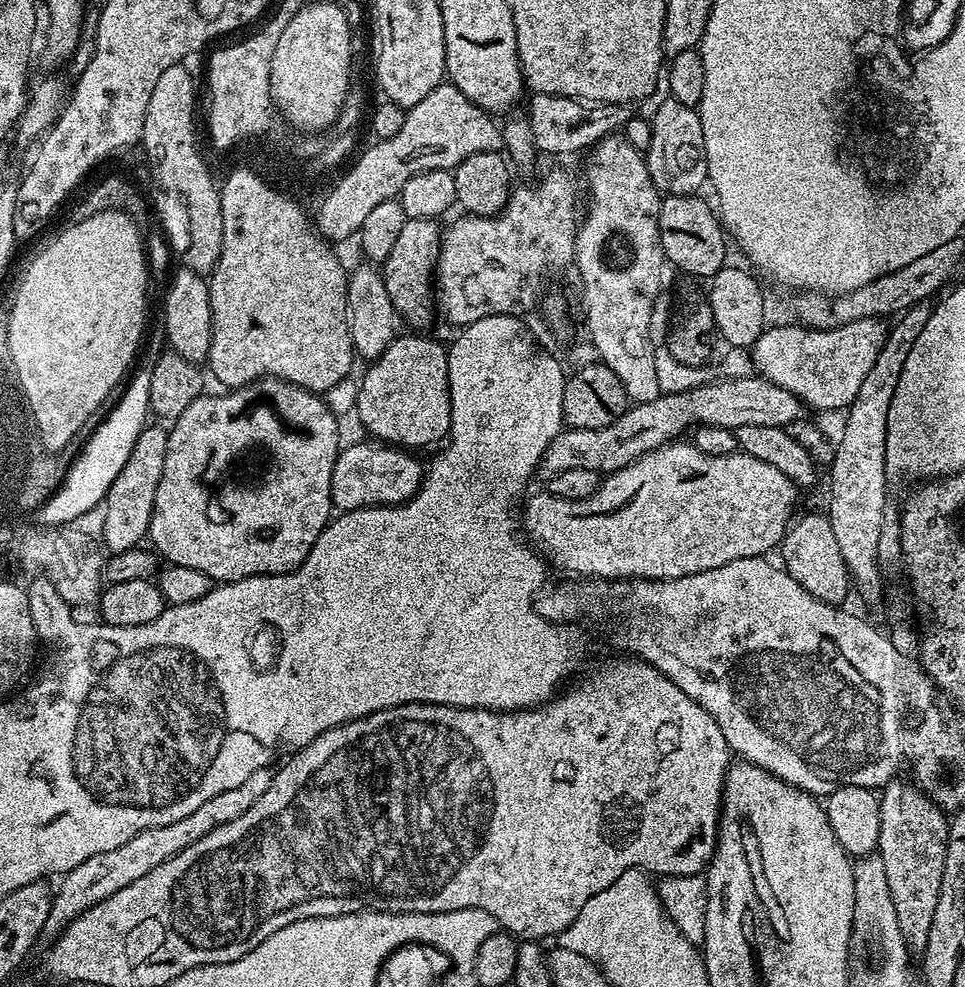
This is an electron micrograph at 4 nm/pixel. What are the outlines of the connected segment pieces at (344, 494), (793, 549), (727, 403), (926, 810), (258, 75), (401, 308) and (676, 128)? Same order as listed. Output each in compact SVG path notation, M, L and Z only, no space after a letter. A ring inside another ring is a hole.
M372 444L341 447L334 462L334 474L330 474L333 509L346 513L359 508L383 508L389 504L403 504L420 489L426 468L412 457L415 455L411 451L401 450L396 446Z
M823 511L797 515L784 533L778 555L781 556L779 559L784 571L789 572L810 594L814 594L814 598L837 606L845 603L843 600L847 598L848 590L850 594L848 570L838 550L831 522Z
M759 374L715 379L709 379L702 386L685 392L661 394L654 402L632 404L627 412L610 422L610 426L565 427L546 448L538 469L539 479L547 482L553 476L562 474L562 470L594 470L601 474L617 472L622 466L664 444L673 443L677 438L683 437L680 435L684 431L688 432L699 425L731 430L742 426L783 428L785 424L805 419L806 405L799 398L790 394L790 390L782 390L782 386L765 380Z
M897 778L885 784L879 793L880 798L880 829L878 830L878 842L876 847L882 858L882 867L886 869L886 886L890 886L890 902L894 902L894 914L898 918L898 930L902 934L902 942L906 945L909 953L922 954L926 950L926 942L930 938L930 925L934 923L934 909L938 907L938 889L942 886L942 866L946 862L946 842L948 841L949 817L944 809L939 808L930 797L924 793L915 783Z
M273 15L267 24L241 48L220 48L208 60L208 136L216 148L232 148L243 140L251 141L254 132L260 137L260 116L264 116L264 109L274 106L270 94L270 58L274 58L274 46L278 46L284 20L278 20Z
M408 220L406 226L398 233L398 239L390 254L382 262L382 275L386 282L386 294L390 294L390 302L394 306L397 317L409 324L412 330L428 330L434 316L434 273L436 260L440 257L442 228L436 220Z
M664 98L657 106L656 113L650 116L650 123L652 133L646 159L656 189L664 196L691 196L699 193L700 187L709 183L706 142L702 138L699 111L682 106L682 102L677 100Z

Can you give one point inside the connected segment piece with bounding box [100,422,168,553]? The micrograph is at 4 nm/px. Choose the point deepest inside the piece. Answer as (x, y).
(128, 507)

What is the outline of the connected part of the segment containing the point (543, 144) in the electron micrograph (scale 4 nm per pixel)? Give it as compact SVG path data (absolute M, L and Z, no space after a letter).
M535 93L531 97L532 105L526 111L526 117L532 126L532 133L536 135L536 147L541 153L549 152L552 156L568 156L571 152L591 149L600 143L605 136L616 134L623 129L624 123L633 115L633 109L627 104L594 104L586 100L575 100L569 96L555 96L554 94Z

